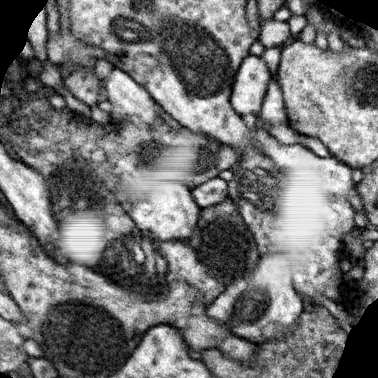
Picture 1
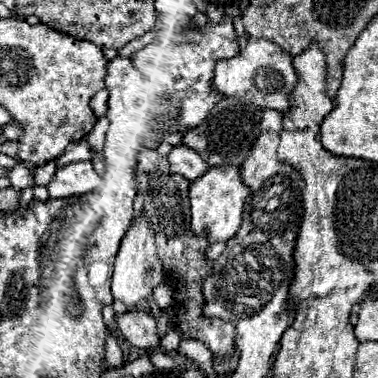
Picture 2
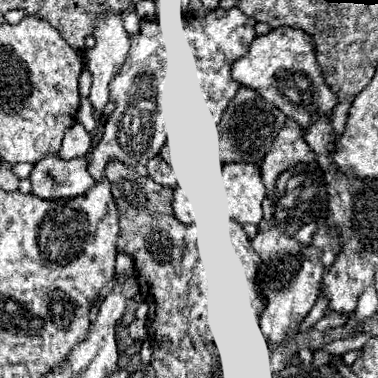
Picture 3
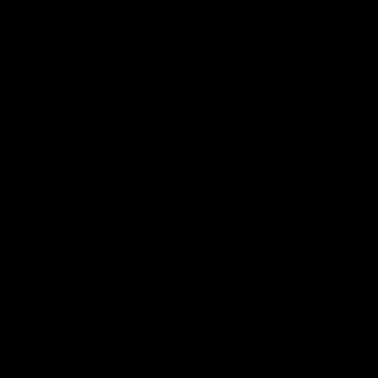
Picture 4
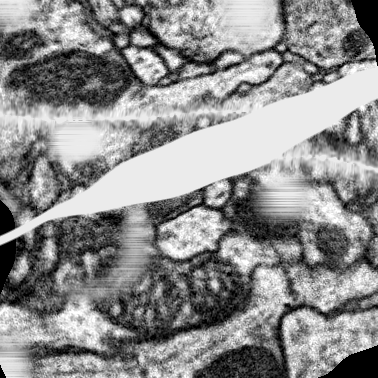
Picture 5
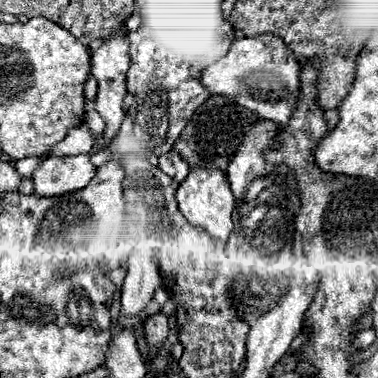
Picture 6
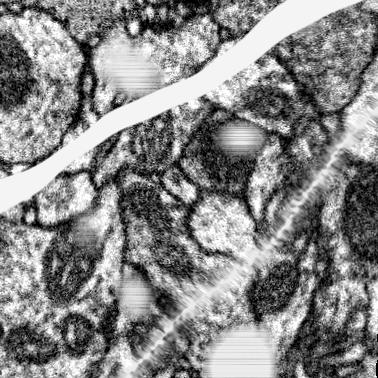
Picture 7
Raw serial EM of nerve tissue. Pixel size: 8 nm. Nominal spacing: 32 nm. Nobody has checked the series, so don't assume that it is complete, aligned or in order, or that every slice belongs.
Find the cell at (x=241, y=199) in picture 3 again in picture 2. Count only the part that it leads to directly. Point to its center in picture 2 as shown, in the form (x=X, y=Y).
(x=218, y=199)

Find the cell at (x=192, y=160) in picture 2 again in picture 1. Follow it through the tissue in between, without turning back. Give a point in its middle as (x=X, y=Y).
(x=213, y=191)

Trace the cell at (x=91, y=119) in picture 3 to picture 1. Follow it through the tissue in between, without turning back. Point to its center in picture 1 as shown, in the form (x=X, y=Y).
(x=284, y=135)

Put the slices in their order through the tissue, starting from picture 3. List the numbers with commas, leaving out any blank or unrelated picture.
3, 7, 6, 1, 2, 5

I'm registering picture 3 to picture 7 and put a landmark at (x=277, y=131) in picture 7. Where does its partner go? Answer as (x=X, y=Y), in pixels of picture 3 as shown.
(x=295, y=117)

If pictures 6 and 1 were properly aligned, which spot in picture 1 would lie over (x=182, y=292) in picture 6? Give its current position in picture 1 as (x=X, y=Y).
(x=104, y=131)

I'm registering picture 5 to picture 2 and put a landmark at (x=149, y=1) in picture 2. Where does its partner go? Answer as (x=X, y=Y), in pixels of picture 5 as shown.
(x=346, y=59)

